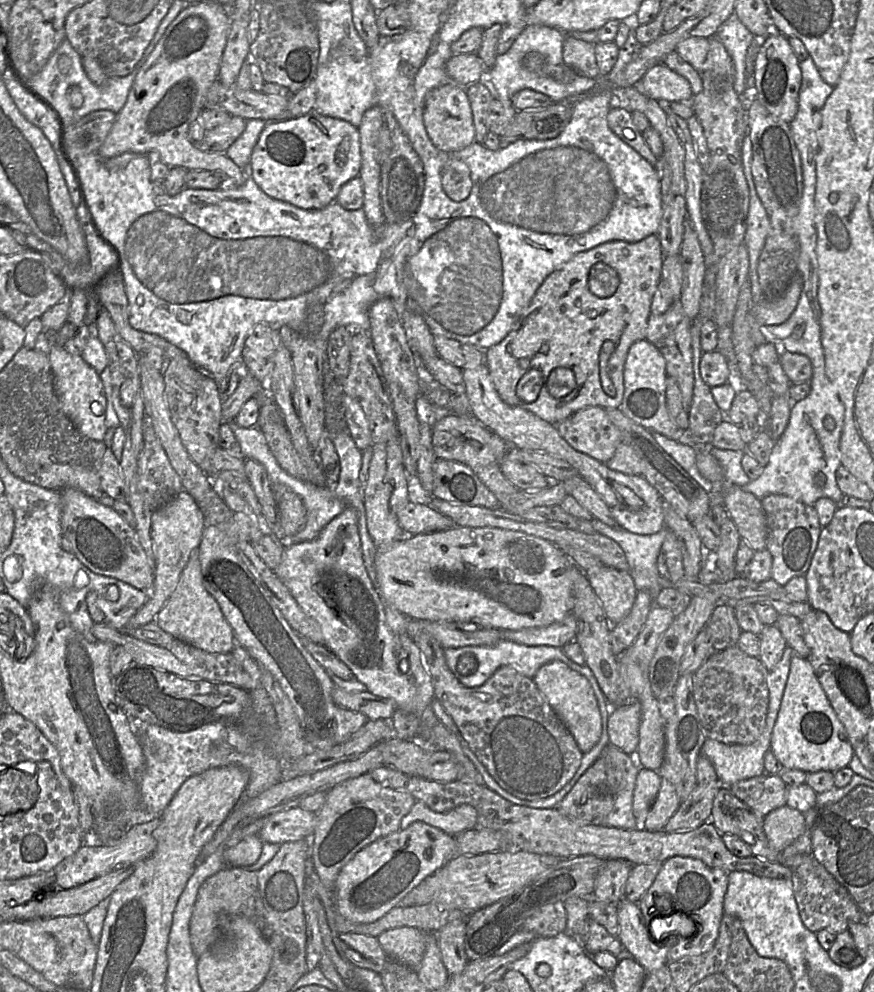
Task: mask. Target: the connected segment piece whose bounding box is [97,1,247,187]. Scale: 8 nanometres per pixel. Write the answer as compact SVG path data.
M201 1L181 10L137 73L126 103L116 113L108 135L97 150L100 157L156 150L169 167L222 172L232 187L245 182L245 171L225 153L203 152L188 138L189 127L199 119L206 94L218 77L230 23L230 9L218 2Z

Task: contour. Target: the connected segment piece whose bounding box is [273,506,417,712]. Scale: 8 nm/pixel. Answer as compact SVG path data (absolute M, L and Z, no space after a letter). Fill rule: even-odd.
M347 506L315 539L285 547L281 562L273 572L288 588L301 609L317 622L326 647L347 665L368 692L392 700L398 709L414 712L417 687L408 669L407 659L400 660L399 635L393 633L386 622L387 605L366 568L358 519L358 511Z

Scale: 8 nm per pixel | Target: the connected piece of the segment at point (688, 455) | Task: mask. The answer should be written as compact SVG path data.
M651 432L656 443L669 454L707 493L724 496L722 483L713 484L705 479L696 466L696 448L682 444L660 433Z

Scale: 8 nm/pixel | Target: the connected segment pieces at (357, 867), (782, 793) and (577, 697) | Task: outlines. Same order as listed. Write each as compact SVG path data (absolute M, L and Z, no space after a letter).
M417 821L367 845L339 872L333 893L336 910L351 922L378 921L424 878L459 855L455 837Z
M763 774L729 787L731 793L761 817L786 805L787 785L778 775Z
M552 660L543 664L536 671L533 680L574 737L579 749L583 753L591 750L601 737L602 720L596 696L587 678L564 662Z

